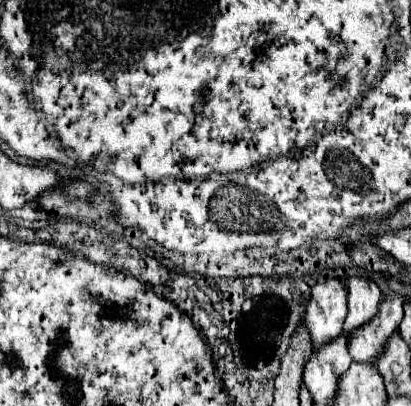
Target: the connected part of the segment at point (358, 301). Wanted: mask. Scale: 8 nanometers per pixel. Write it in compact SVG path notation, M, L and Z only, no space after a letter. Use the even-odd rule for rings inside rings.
M350 277L346 285L348 285L348 315L344 321L342 337L346 337L348 341L356 329L366 325L366 321L374 319L374 315L378 313L382 293L372 281L364 277Z

